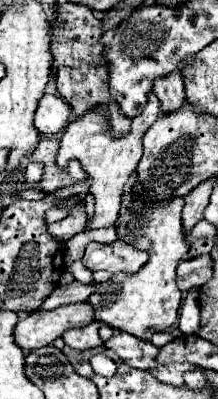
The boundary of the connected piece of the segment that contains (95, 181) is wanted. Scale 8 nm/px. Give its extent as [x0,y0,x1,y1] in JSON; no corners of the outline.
[57,94,159,230]

